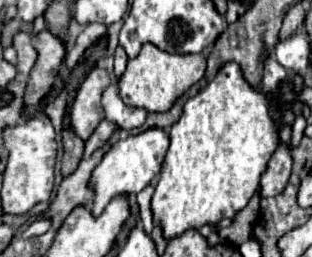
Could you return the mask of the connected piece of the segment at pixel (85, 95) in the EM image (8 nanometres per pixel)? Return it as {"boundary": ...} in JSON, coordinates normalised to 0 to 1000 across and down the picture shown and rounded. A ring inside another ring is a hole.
{"boundary":[[[301,261],[276,292],[269,323],[244,362],[244,385],[224,424],[224,463],[231,463],[237,518],[269,549],[295,525],[308,486],[333,463],[321,377],[346,331],[353,331],[353,292],[333,268]]]}

